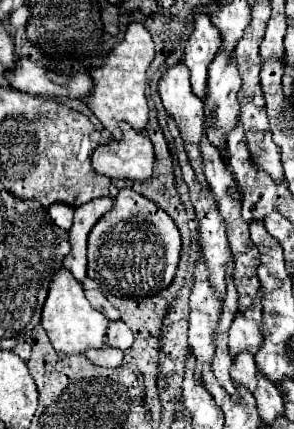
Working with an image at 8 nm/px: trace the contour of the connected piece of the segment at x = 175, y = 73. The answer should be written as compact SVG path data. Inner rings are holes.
M179 61L177 65L169 67L161 81L159 81L159 95L161 95L161 101L163 101L163 107L165 111L177 121L177 127L181 131L181 137L185 141L185 151L189 155L189 161L199 177L199 183L203 183L203 187L207 187L207 181L205 181L205 175L203 175L203 163L201 163L201 151L199 151L199 141L201 141L201 135L203 135L203 101L191 91L191 85L189 85L189 71L187 67Z

